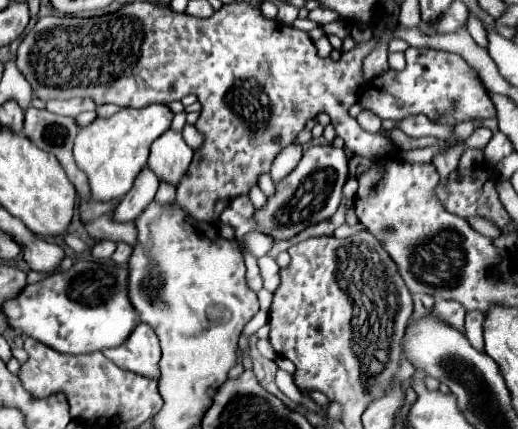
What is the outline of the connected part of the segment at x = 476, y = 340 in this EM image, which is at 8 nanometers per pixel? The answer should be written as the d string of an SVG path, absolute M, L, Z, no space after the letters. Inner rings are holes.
M469 311L465 317L465 333L471 345L478 351L484 351L482 324L484 315L479 311Z

